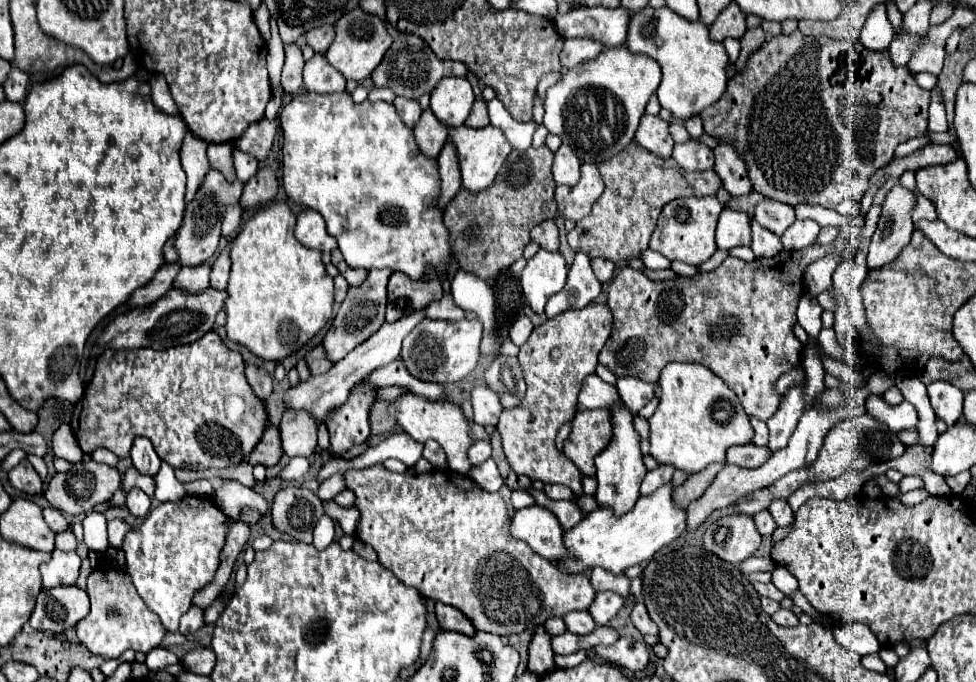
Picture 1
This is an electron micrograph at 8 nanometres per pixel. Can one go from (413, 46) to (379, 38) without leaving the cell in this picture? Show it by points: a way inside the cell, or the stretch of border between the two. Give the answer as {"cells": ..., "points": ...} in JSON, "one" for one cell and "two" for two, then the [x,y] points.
{"cells":"two","points":[[371,76],[393,43],[393,37],[388,31],[387,24]]}

